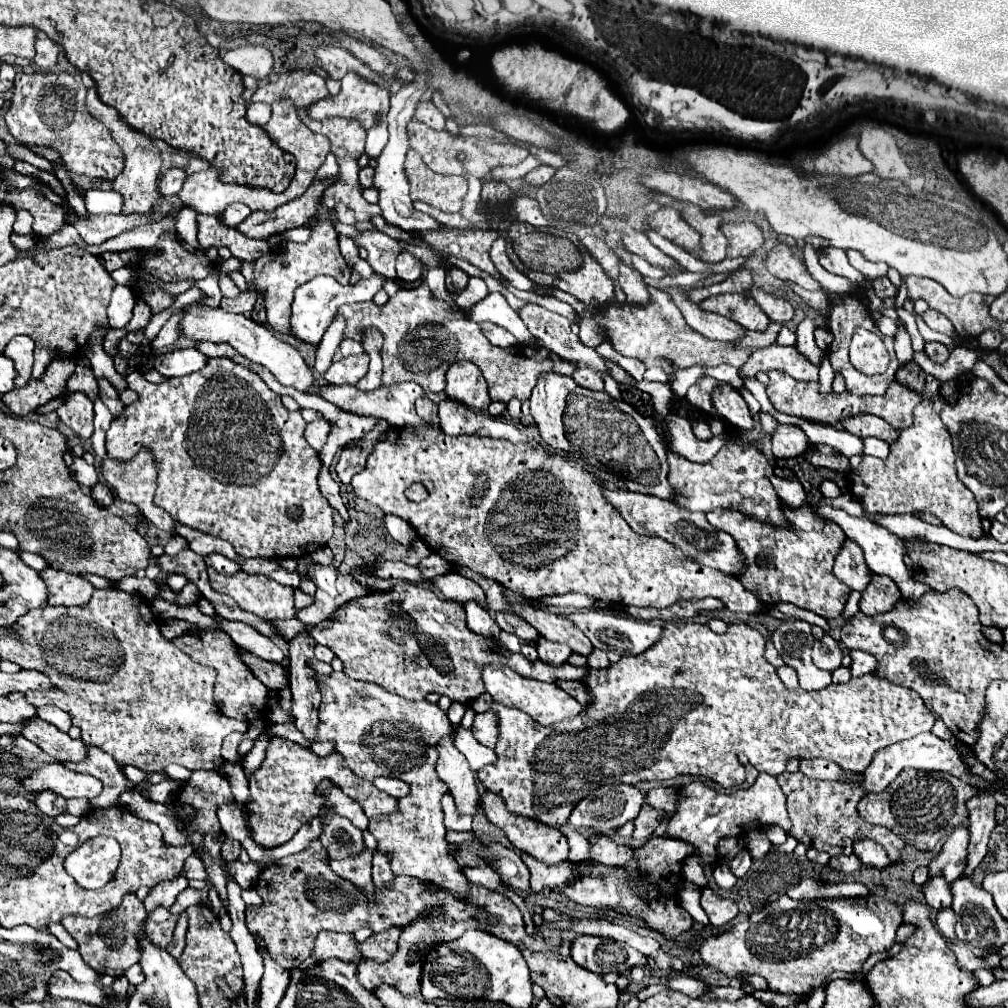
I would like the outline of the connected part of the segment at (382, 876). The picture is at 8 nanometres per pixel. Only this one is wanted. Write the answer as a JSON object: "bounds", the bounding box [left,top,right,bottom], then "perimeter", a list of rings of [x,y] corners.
{"bounds":[373,853,395,887],"perimeter":[[[373,853],[373,883],[375,887],[383,887],[385,883],[389,883],[395,875],[389,869],[389,859],[383,853]]]}

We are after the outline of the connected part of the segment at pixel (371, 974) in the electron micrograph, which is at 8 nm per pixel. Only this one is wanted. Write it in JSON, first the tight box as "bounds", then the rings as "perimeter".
{"bounds":[357,907,481,995],"perimeter":[[[443,907],[425,911],[415,923],[403,927],[401,937],[399,937],[399,951],[387,963],[371,963],[369,959],[361,959],[357,979],[367,991],[373,991],[379,985],[391,985],[399,989],[403,995],[415,995],[421,989],[419,979],[421,979],[423,961],[427,957],[427,951],[431,951],[431,947],[437,947],[439,943],[449,943],[449,941],[459,939],[459,935],[463,935],[463,931],[467,929],[481,929],[481,923],[475,917],[467,921],[447,919],[447,915],[443,915]]]}

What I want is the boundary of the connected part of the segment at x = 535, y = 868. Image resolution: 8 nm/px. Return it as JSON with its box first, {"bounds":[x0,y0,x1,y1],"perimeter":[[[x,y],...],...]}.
{"bounds":[521,853,573,891],"perimeter":[[[521,853],[523,863],[529,867],[531,873],[531,891],[541,891],[543,887],[559,887],[565,881],[573,877],[573,867],[571,865],[545,865],[533,859],[527,853]]]}

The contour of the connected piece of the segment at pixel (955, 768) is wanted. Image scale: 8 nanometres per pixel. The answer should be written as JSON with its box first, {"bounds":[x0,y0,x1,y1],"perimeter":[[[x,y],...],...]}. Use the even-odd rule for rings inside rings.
{"bounds":[861,733,967,793],"perimeter":[[[921,733],[917,737],[911,737],[911,739],[905,739],[905,741],[899,741],[899,743],[893,743],[881,751],[875,753],[871,765],[863,771],[863,777],[865,781],[861,783],[863,791],[871,791],[871,793],[879,793],[887,787],[887,783],[891,783],[903,769],[907,767],[913,767],[913,769],[923,769],[923,771],[943,771],[943,773],[951,773],[955,777],[963,777],[967,767],[957,751],[957,747],[949,741],[943,741],[939,739],[937,735],[933,733]]]}

